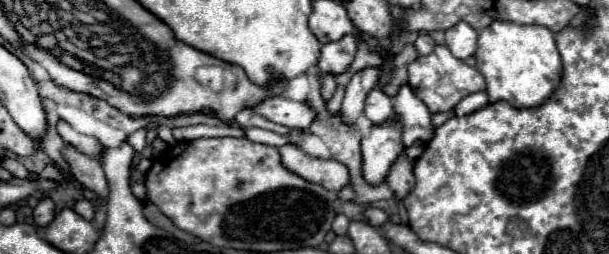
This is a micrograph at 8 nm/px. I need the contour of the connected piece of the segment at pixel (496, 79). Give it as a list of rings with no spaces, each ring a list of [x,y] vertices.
[[[494,21],[480,31],[474,57],[476,69],[486,79],[486,95],[490,103],[506,101],[512,107],[538,107],[558,87],[562,75],[562,61],[556,49],[554,33],[540,25]]]

